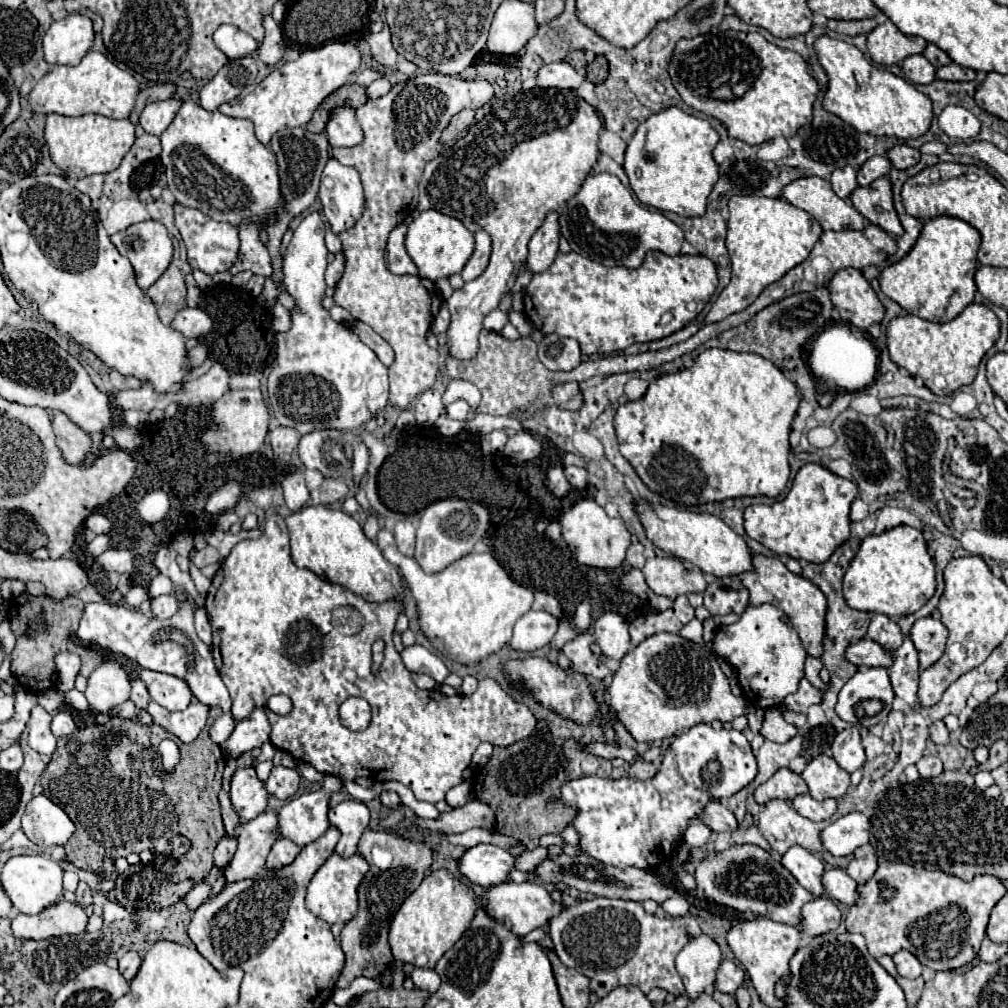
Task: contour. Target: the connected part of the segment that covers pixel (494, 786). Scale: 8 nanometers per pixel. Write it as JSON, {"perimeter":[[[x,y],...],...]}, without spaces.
{"perimeter":[[[543,731],[543,735],[531,735],[505,749],[495,747],[491,761],[475,775],[473,789],[475,797],[497,811],[497,833],[513,835],[517,841],[523,841],[527,849],[535,849],[543,835],[561,833],[571,825],[571,819],[575,819],[575,807],[563,807],[563,803],[559,803],[563,783],[581,779],[583,775],[609,779],[611,769],[611,761],[587,755],[587,751],[579,747],[579,741],[559,737],[549,741],[549,731]]]}

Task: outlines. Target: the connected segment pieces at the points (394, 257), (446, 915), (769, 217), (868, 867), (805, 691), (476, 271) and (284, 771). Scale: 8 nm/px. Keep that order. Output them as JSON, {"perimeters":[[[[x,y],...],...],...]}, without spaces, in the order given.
{"perimeters":[[[[405,223],[397,225],[391,231],[387,243],[387,269],[395,275],[417,275],[417,267],[405,249],[405,233],[407,233]]],[[[431,871],[423,883],[403,901],[389,929],[389,945],[393,957],[403,963],[433,969],[437,959],[455,945],[455,941],[469,927],[478,909],[474,892],[469,885],[461,883],[451,871]]],[[[731,197],[727,221],[727,251],[731,257],[733,277],[713,303],[711,311],[705,317],[705,323],[723,321],[733,313],[747,309],[759,297],[763,287],[769,287],[771,283],[775,283],[775,279],[781,279],[787,271],[791,271],[791,267],[797,267],[799,263],[803,263],[803,259],[807,259],[821,233],[821,225],[809,213],[793,207],[781,197]]],[[[869,853],[865,857],[855,857],[849,867],[847,867],[847,873],[857,881],[857,883],[863,883],[867,879],[873,877],[873,873],[877,871],[877,855],[875,853]]],[[[803,677],[801,683],[799,683],[799,691],[793,693],[793,695],[789,695],[789,697],[785,699],[785,707],[787,707],[789,711],[807,715],[809,707],[811,707],[811,705],[819,705],[821,701],[823,701],[823,691],[817,689],[817,687],[813,687],[813,685]]],[[[481,229],[475,233],[475,241],[477,241],[477,247],[475,247],[475,253],[471,255],[471,259],[467,261],[461,277],[465,281],[473,281],[475,277],[479,277],[487,263],[489,263],[489,255],[491,255],[491,237]]],[[[273,767],[265,789],[277,799],[289,799],[299,789],[299,773],[287,767]]]]}

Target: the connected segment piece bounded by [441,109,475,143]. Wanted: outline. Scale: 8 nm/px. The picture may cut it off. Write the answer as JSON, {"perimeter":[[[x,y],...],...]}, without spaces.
{"perimeter":[[[471,109],[459,111],[459,113],[449,121],[449,125],[443,129],[441,143],[447,143],[447,141],[455,139],[463,129],[467,129],[467,127],[473,123],[473,117],[475,117],[475,111],[471,111]]]}

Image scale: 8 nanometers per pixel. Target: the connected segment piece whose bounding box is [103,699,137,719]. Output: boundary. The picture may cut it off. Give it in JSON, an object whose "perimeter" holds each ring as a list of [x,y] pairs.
{"perimeter":[[[129,699],[127,703],[121,703],[119,707],[113,707],[111,711],[107,711],[107,713],[103,713],[103,715],[109,715],[109,717],[129,717],[129,719],[133,719],[133,717],[135,717],[135,711],[137,711],[137,707],[135,707],[135,703],[131,703],[131,699]]]}

